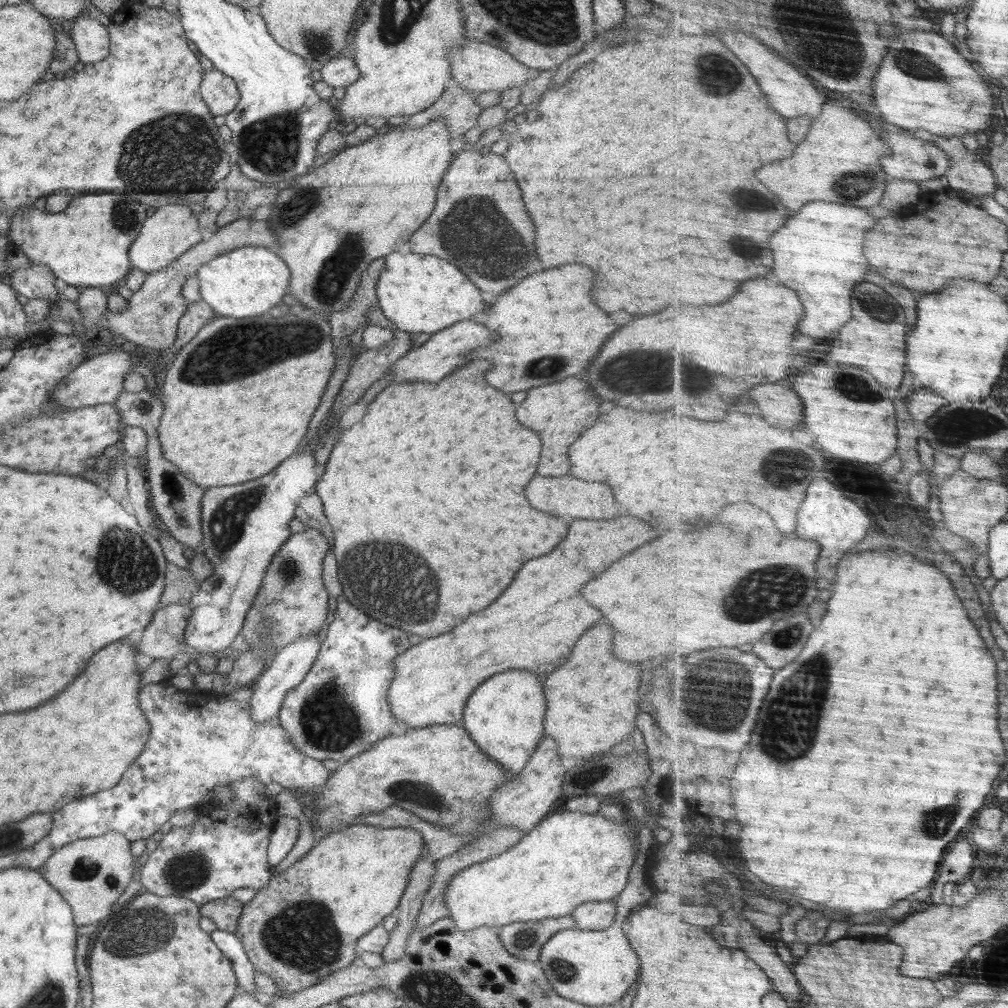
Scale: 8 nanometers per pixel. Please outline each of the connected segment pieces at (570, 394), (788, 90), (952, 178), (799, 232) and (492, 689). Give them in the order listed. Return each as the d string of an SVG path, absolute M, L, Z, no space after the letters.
M566 378L562 382L538 386L528 392L528 398L520 402L520 406L516 408L516 418L522 426L538 432L538 436L542 438L542 456L538 464L538 474L562 476L570 470L568 446L594 424L594 420L598 418L598 406L600 402L596 394L584 380L578 378Z
M738 30L724 32L722 40L750 66L750 70L754 70L754 76L762 82L762 88L768 92L770 102L774 102L774 108L778 112L786 114L788 118L798 118L804 114L808 114L808 116L822 114L824 104L826 104L826 96L822 96L822 92L812 84L812 80L806 74L802 74L792 62L778 56L772 48L768 48L766 44L762 44L754 36L738 32Z
M934 134L932 139L951 156L950 164L953 168L950 168L947 177L954 189L969 192L979 198L991 196L999 189L995 173L978 159L976 153L968 151L961 136Z
M812 202L772 238L770 246L776 250L776 274L780 276L780 282L798 290L802 302L806 302L808 314L806 322L802 322L804 334L826 338L852 320L852 292L870 272L864 242L868 230L876 224L878 218L866 208L836 202Z
M508 670L490 676L474 689L465 705L463 727L480 750L498 761L510 777L516 777L545 736L545 713L546 700L538 676L526 670Z

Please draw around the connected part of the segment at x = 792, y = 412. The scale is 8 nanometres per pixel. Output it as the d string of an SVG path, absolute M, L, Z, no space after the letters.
M762 384L754 390L750 390L750 397L758 402L758 407L762 410L764 418L768 420L768 424L772 426L772 410L778 410L780 408L780 416L774 416L778 418L780 422L786 422L786 424L792 424L790 428L800 428L800 424L806 420L806 406L802 402L802 398L788 386L784 384Z

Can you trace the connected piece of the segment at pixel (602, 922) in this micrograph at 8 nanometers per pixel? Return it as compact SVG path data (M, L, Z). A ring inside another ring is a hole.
M610 900L582 903L576 907L576 910L571 915L574 918L574 922L576 922L576 929L604 930L614 924L616 913L616 903Z

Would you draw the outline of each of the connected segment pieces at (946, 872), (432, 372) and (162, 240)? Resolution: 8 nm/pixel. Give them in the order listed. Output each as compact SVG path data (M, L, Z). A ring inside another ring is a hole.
M966 839L955 843L946 862L942 864L942 874L937 878L936 885L944 885L946 882L960 884L969 879L970 873L976 864L976 852L978 848L973 840Z
M472 320L460 321L436 334L422 346L411 348L400 360L397 360L388 371L392 371L393 379L388 385L399 382L438 382L444 376L452 374L455 370L462 368L470 358L466 352L472 352L480 346L486 346L495 338L494 332L488 330L487 326L478 324Z
M168 204L152 209L142 224L140 233L130 245L131 268L150 274L164 270L169 264L203 240L199 230L196 207Z

